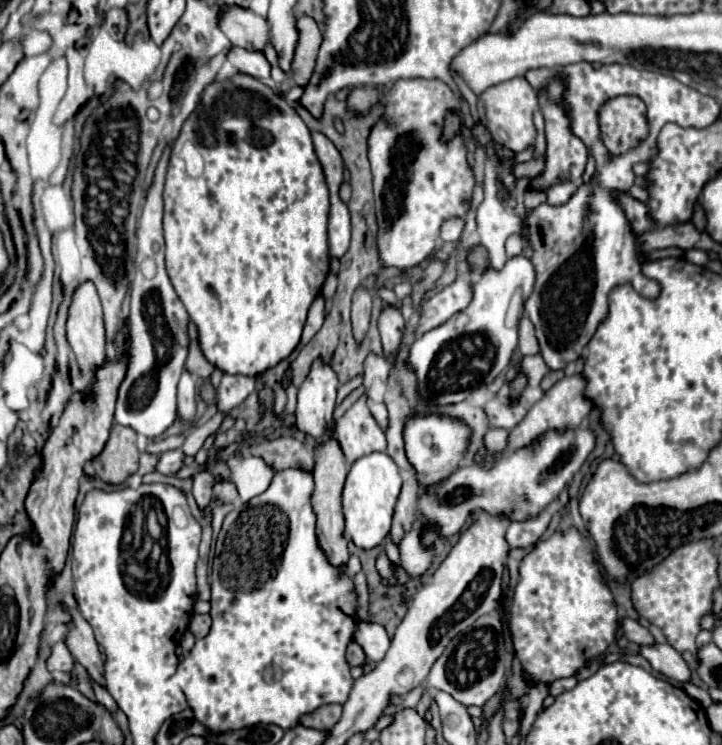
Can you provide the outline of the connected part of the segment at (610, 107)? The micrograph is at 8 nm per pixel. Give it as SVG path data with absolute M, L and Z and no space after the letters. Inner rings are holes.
M635 96L609 98L599 108L599 128L611 154L623 154L647 136L645 102Z

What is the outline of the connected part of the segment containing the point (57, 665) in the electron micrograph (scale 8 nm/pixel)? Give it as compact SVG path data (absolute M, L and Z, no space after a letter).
M57 642L51 646L51 656L47 658L47 668L49 668L49 672L53 672L53 670L69 672L73 668L71 652L67 650L67 646L63 642Z

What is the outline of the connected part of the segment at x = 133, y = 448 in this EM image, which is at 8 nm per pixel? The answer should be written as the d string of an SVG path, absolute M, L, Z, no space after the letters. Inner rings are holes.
M115 424L103 452L93 458L95 474L109 484L121 484L139 466L137 434L129 426Z

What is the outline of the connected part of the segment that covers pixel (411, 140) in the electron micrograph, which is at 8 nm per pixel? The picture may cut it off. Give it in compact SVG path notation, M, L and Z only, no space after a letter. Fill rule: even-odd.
M397 80L383 100L383 118L375 124L369 136L369 160L373 170L373 190L375 190L375 210L379 222L377 246L379 256L385 266L411 268L423 262L435 248L439 238L441 222L453 216L465 216L471 202L471 192L475 186L473 170L465 160L465 142L455 136L451 142L441 142L441 124L447 110L457 110L457 98L451 88L441 80Z

